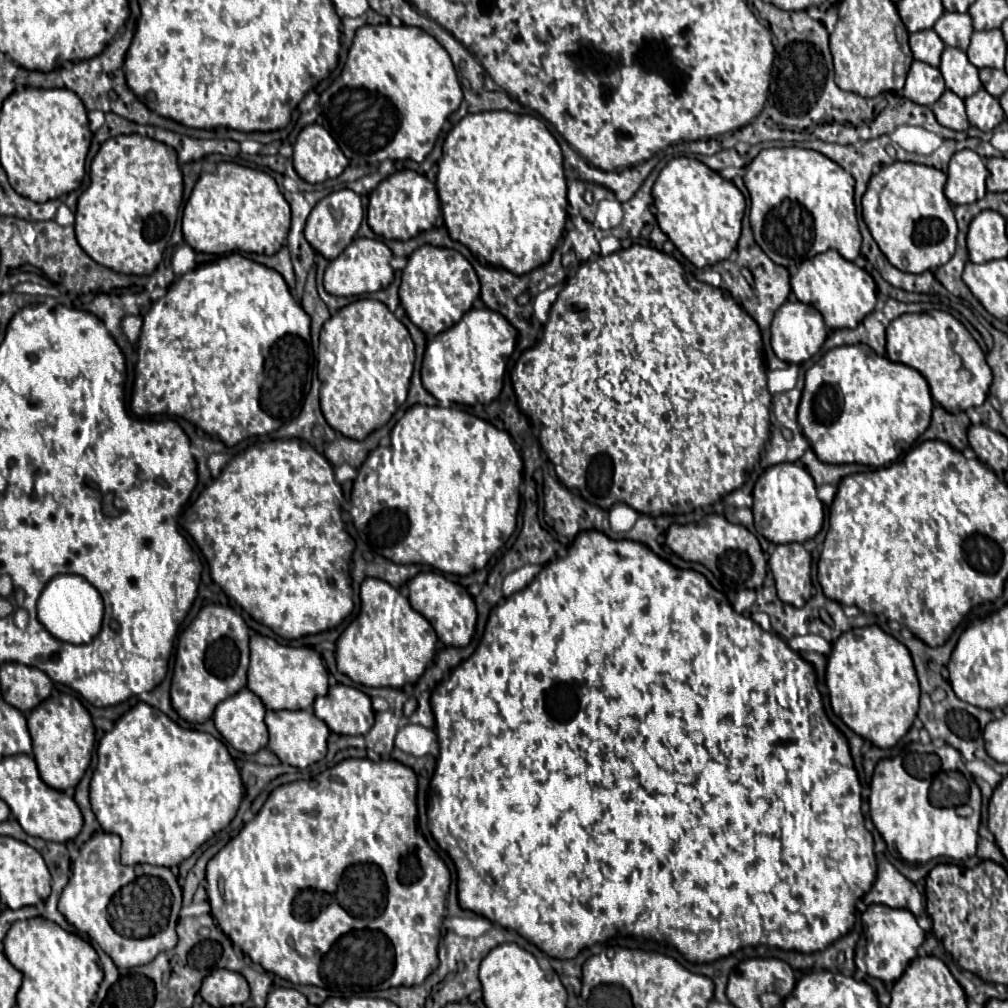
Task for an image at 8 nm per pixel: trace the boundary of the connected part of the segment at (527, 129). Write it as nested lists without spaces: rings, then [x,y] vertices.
[[[510,111],[466,115],[444,141],[436,189],[450,237],[516,275],[546,263],[562,237],[568,207],[562,149],[538,117]]]

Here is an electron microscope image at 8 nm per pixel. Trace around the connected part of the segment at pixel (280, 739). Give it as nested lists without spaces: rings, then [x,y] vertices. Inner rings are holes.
[[[284,709],[284,711],[266,711],[264,721],[266,721],[268,731],[270,731],[268,749],[272,753],[276,753],[276,757],[282,763],[304,769],[304,767],[324,759],[324,755],[326,755],[326,739],[330,735],[330,729],[312,711],[288,711],[288,709]]]

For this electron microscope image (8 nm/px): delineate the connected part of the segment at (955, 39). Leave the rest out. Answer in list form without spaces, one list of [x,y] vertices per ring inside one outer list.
[[[944,13],[942,19],[938,19],[934,25],[934,31],[940,35],[944,45],[966,51],[974,33],[972,17],[968,13]]]

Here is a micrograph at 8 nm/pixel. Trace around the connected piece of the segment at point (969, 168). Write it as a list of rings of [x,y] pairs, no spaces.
[[[962,149],[950,159],[944,195],[952,205],[974,203],[986,195],[986,177],[988,169],[984,159],[972,149]]]

